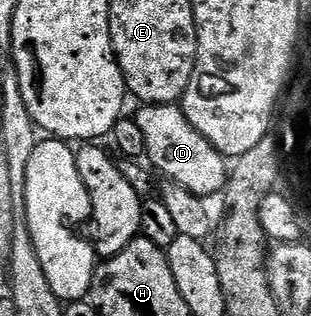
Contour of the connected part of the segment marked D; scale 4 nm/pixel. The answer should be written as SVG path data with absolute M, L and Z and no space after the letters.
M148 104L140 107L134 120L145 138L146 159L155 163L156 173L164 172L172 184L179 184L195 196L210 198L227 186L229 164L222 154L185 118L182 107L174 104Z

